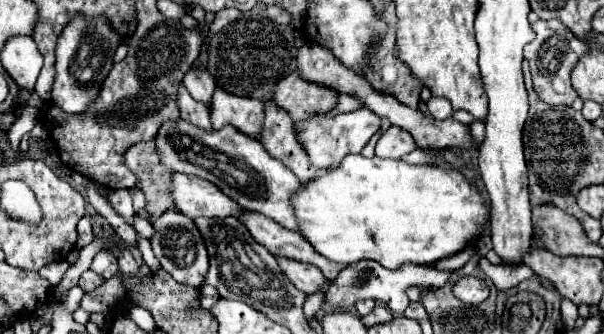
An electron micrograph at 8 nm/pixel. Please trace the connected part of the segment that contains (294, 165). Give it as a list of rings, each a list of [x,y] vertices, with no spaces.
[[[272,100],[264,102],[264,122],[260,132],[260,142],[268,150],[270,156],[284,162],[286,168],[290,168],[300,182],[308,182],[310,178],[316,178],[320,172],[310,166],[306,152],[298,144],[298,140],[292,134],[294,122],[286,110],[276,106]]]

